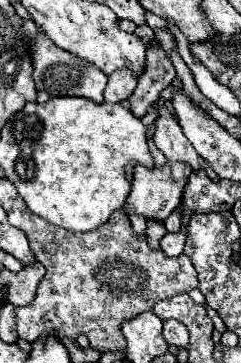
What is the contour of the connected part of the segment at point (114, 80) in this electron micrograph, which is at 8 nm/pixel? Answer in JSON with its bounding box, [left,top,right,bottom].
[104,69,136,103]

